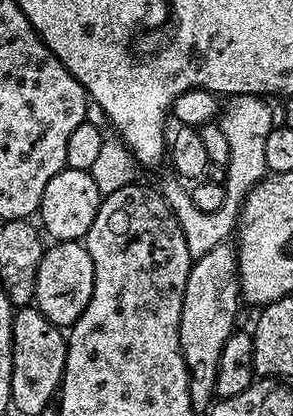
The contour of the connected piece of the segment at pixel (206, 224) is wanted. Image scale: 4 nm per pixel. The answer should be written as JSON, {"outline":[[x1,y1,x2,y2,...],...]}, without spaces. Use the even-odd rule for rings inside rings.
{"outline":[[241,96,238,97,237,104,239,104,239,140,237,136,237,143,233,148,233,169,235,168,235,192,233,188,234,198,228,199,226,204,221,206,221,210,216,212,199,212,197,206,193,206,191,201,191,193,178,179,170,178,161,185,163,197,167,199,167,205,170,206,172,214,177,218,177,222,181,226,181,234,185,234,185,246,189,250,192,261,201,259,205,254,209,254,209,250,213,250,213,246,221,246,228,243,229,237,227,236,236,231,239,222,239,210,241,207,240,202,249,194,249,190,253,190,253,186,259,183,268,175,268,169,265,164,265,142,268,141,269,132,277,124,277,116,271,113,271,108,267,105,268,101,261,96]]}

